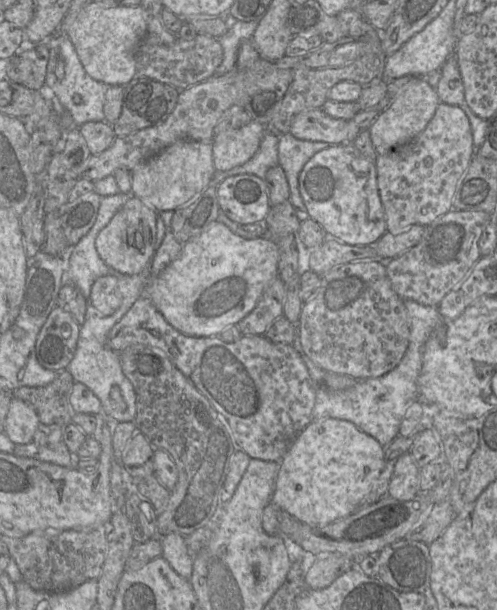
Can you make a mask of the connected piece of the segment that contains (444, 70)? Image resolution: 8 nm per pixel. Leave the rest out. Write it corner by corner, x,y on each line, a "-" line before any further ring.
454,54
442,65
440,72
441,77
436,90
440,102
462,107
465,104
464,85

